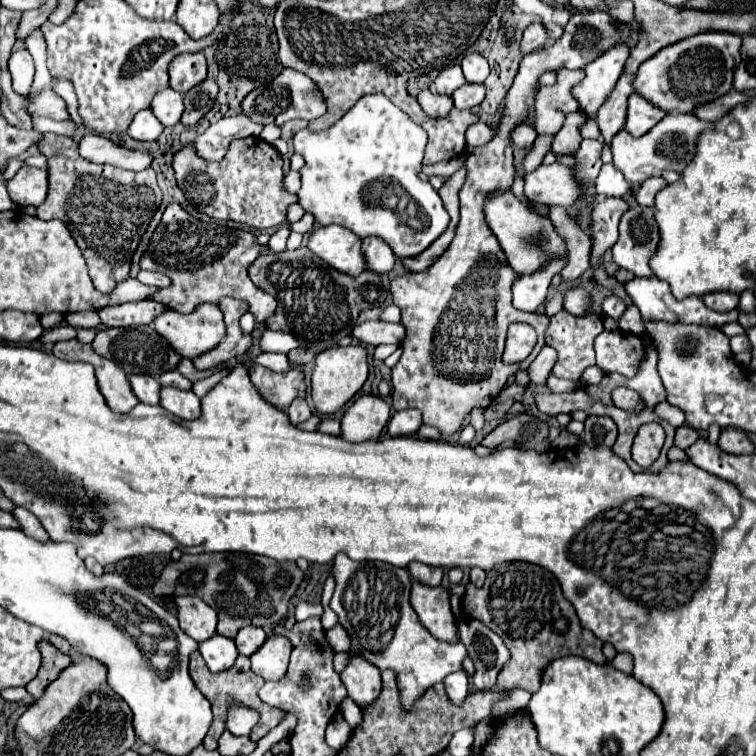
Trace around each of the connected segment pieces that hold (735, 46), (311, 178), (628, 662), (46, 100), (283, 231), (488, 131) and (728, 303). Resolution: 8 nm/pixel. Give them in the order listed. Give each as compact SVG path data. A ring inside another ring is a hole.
M702 32L680 40L678 44L666 46L654 54L654 58L648 58L638 68L634 90L664 112L692 114L698 106L704 106L732 90L734 70L740 62L740 46L742 38L728 32Z
M368 94L368 96L362 96L334 126L330 126L330 130L322 130L322 132L310 132L308 128L306 130L300 130L296 136L294 136L294 152L300 154L304 158L304 166L300 168L300 178L302 178L302 186L298 190L298 204L314 214L316 222L318 224L338 224L338 226L344 226L348 230L352 230L360 240L362 238L368 238L368 236L376 236L376 238L382 238L392 250L394 250L394 256L396 258L404 258L404 256L418 256L420 252L424 252L450 224L450 216L438 196L438 192L430 186L430 182L422 182L420 180L420 170L422 170L422 158L424 158L424 146L426 146L426 132L410 120L410 116L406 116L398 106L394 106L386 96L382 94Z
M618 652L614 656L614 660L612 660L612 666L622 670L622 672L626 672L626 674L632 674L632 666L634 666L632 664L632 656L628 652Z
M44 90L28 104L30 116L50 116L54 120L70 120L70 114L66 110L66 102L52 90Z
M288 226L278 228L278 230L270 236L270 242L268 242L266 246L258 246L258 252L262 252L262 250L272 250L272 252L282 252L282 250L286 250L286 238L288 238L288 234L290 234Z
M478 121L467 129L466 144L472 148L482 146L489 142L493 135L494 131L486 123Z
M712 292L712 294L706 294L702 300L710 310L718 310L718 312L730 312L730 310L736 310L738 306L738 296L730 292Z

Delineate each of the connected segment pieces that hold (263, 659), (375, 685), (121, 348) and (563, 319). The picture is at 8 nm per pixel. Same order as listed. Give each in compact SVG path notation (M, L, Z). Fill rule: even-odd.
M268 636L266 642L250 656L254 674L264 680L280 680L288 670L292 644L284 636Z
M354 656L348 664L348 668L344 668L342 672L342 682L348 690L348 696L362 708L362 706L370 706L370 702L374 702L374 698L378 698L380 690L382 690L382 682L380 682L380 670L366 662L362 656Z
M142 326L142 328L102 328L98 330L94 342L92 342L92 348L96 354L104 356L104 358L110 358L110 360L116 360L118 366L130 376L130 374L150 374L154 378L158 378L162 372L168 372L168 370L174 370L178 360L182 358L180 354L176 354L170 344L160 336L156 334L154 328L148 328L148 326Z
M560 310L550 318L550 328L546 330L546 344L558 350L558 362L552 368L552 374L558 378L568 378L568 380L580 380L582 372L594 364L592 348L594 348L594 338L604 330L602 318L594 312L588 316L574 316L566 310Z

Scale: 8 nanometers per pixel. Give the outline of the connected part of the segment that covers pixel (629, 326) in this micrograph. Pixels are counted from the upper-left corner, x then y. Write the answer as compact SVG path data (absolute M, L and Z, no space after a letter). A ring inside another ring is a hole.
M628 306L626 312L622 314L622 318L618 320L618 324L620 324L622 332L632 332L632 334L638 334L638 336L646 332L644 330L644 322L642 322L640 312L638 312L636 306Z

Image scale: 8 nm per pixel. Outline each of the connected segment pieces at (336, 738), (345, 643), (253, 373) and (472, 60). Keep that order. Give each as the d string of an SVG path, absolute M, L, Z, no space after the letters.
M336 714L330 722L330 726L326 728L325 741L330 748L339 752L342 746L349 741L350 734L352 734L352 730L350 730L348 722L342 718L342 714Z
M336 624L334 628L326 630L326 638L328 638L328 644L336 650L336 652L342 652L342 650L350 650L350 638L346 634L346 630Z
M260 364L250 370L250 382L258 394L278 410L286 410L294 398L304 398L306 382L300 368L292 366L284 374L276 374Z
M466 54L462 60L462 70L466 82L482 84L488 78L488 62L482 54Z

